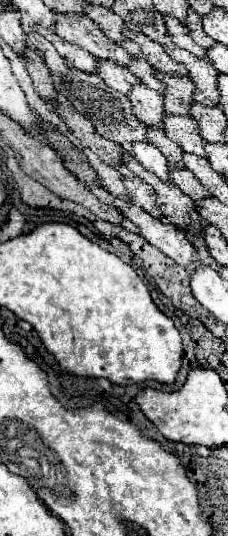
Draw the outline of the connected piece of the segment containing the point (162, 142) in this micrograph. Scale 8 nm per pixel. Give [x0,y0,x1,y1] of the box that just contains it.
[147,126,183,168]

